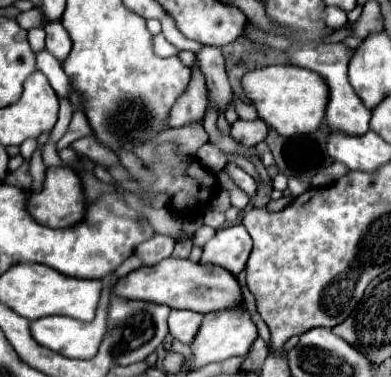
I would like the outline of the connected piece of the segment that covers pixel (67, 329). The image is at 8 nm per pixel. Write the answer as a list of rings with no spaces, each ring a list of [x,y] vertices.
[[[117,277],[111,278],[110,282],[104,286],[102,290],[102,300],[100,306],[96,310],[96,318],[86,324],[68,316],[48,316],[48,318],[38,318],[30,322],[30,334],[32,338],[40,344],[46,346],[48,350],[54,350],[58,354],[64,354],[68,358],[92,358],[98,352],[98,346],[104,338],[104,330],[106,330],[106,308],[108,308],[108,298],[110,298],[111,287],[115,283]]]

